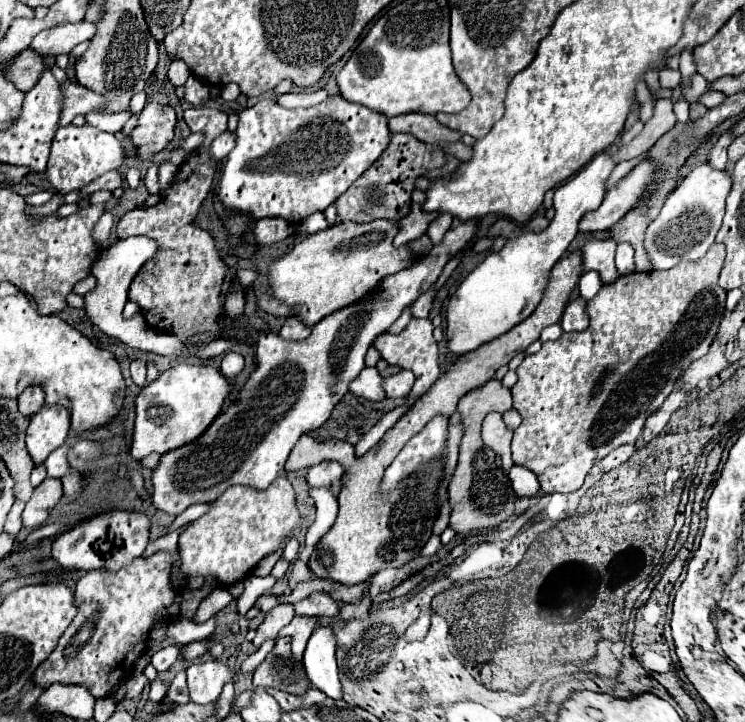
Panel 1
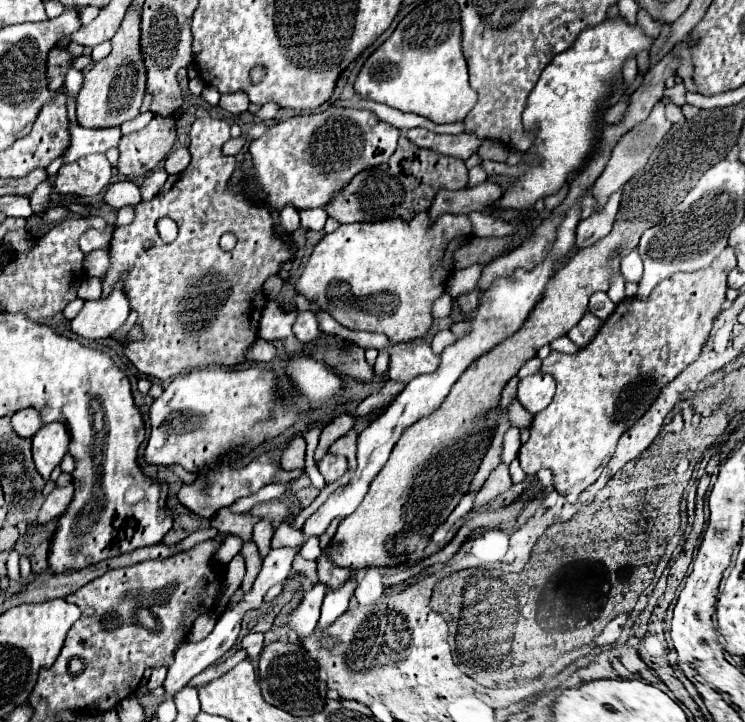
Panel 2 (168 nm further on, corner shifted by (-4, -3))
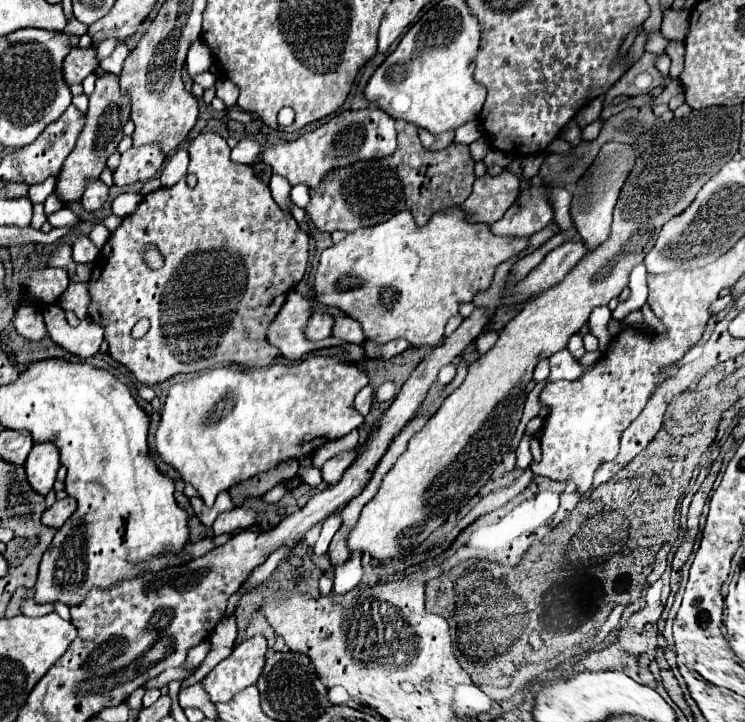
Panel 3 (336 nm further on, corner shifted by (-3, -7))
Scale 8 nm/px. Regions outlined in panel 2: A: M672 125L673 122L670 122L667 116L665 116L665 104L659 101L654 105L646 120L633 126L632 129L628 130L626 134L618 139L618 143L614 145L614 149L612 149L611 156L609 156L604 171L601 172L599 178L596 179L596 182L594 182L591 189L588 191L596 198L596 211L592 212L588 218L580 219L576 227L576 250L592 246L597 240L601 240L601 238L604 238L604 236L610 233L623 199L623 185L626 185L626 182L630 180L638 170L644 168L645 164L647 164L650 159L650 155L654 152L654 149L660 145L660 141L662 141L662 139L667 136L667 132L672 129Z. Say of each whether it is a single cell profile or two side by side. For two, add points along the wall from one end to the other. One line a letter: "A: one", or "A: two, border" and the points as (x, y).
A: two, border (622, 187), (620, 186), (603, 206), (596, 210)

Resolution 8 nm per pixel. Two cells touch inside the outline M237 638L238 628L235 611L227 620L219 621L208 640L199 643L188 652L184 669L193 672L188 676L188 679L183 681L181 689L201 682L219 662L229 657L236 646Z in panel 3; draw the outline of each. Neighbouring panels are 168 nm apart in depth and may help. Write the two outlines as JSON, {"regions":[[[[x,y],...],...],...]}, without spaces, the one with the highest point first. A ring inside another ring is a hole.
{"regions":[[[[236,611],[233,612],[227,620],[219,621],[216,628],[213,629],[210,638],[209,653],[204,658],[201,665],[199,665],[188,679],[183,681],[181,689],[188,688],[188,686],[195,685],[203,680],[219,662],[231,655],[236,646],[238,638],[238,628],[236,625]]],[[[208,640],[199,643],[198,646],[194,646],[190,652],[188,652],[185,660],[184,669],[186,671],[193,671],[203,662],[204,658],[209,653],[210,643]]]]}

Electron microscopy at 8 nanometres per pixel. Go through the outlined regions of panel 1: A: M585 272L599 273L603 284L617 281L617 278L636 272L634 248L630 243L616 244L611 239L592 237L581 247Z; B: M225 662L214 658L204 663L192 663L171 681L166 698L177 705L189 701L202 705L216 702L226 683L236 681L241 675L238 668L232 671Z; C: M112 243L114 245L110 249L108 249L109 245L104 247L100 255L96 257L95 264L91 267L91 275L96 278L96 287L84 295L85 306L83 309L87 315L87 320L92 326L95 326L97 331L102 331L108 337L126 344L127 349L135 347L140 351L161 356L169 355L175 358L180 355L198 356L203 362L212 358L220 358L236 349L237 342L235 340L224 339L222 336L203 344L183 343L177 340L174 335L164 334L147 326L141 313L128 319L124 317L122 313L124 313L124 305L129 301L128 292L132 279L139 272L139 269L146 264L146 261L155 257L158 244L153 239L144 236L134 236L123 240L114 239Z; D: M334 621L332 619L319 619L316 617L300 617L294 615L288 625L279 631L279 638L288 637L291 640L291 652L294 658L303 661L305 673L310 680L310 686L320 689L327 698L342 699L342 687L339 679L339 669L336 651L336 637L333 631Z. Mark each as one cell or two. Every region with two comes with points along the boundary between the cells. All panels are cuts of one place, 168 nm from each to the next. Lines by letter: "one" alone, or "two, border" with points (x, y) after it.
A: two, border (617, 244), (614, 251), (614, 264), (616, 270), (621, 275)
B: two, border (185, 671), (186, 686), (190, 700)
C: one
D: two, border (318, 620), (305, 644), (302, 660)

